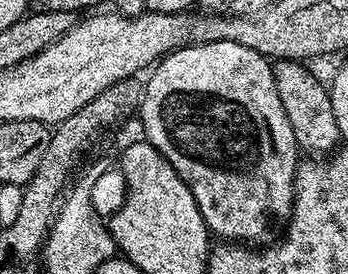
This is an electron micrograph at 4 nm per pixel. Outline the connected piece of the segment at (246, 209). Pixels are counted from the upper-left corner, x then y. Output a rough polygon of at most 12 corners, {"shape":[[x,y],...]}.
{"shape":[[159,59],[145,142],[215,236],[269,244],[300,162],[271,60]]}

